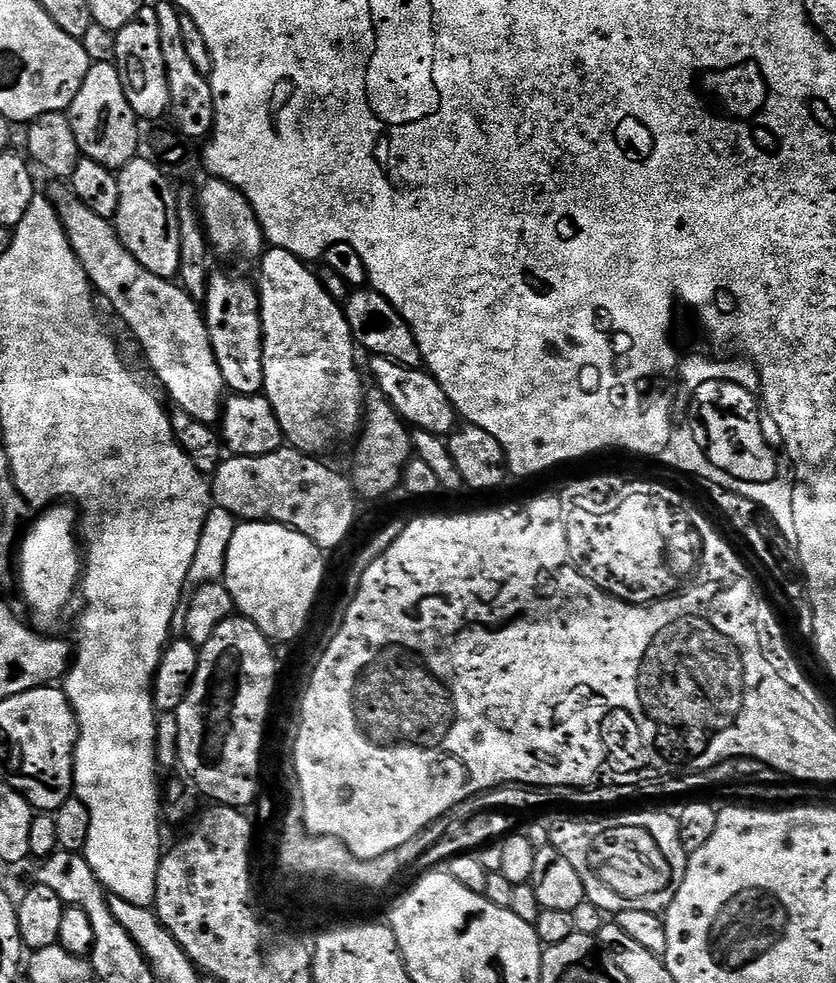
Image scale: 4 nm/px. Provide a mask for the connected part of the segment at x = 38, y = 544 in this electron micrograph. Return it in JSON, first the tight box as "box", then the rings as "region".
{"box":[18,502,82,630],"region":[[[57,502],[45,507],[44,512],[30,527],[23,533],[18,545],[18,588],[32,611],[31,623],[40,630],[52,630],[56,623],[64,616],[72,595],[77,595],[78,585],[82,580],[82,548],[78,543],[78,512],[75,507],[64,502]]]}

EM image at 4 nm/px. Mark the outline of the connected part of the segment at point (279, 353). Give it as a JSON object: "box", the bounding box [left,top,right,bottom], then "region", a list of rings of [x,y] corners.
{"box":[258,247,366,454],"region":[[[269,247],[267,251],[259,257],[260,280],[258,279],[258,291],[260,293],[260,325],[264,335],[264,349],[262,350],[262,374],[264,375],[263,395],[274,406],[274,414],[278,418],[278,426],[282,426],[284,439],[291,447],[299,448],[301,452],[309,454],[324,454],[327,448],[332,448],[335,444],[344,444],[355,441],[361,435],[364,422],[364,410],[366,407],[366,387],[360,381],[360,372],[356,369],[356,352],[358,345],[352,338],[352,331],[346,322],[341,301],[335,300],[324,288],[323,279],[319,275],[315,276],[311,272],[309,265],[303,260],[299,260],[290,250]]]}

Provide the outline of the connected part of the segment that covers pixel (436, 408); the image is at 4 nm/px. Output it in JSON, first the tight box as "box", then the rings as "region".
{"box":[368,356,457,437],"region":[[[372,356],[368,368],[376,379],[375,387],[392,404],[401,420],[413,429],[421,428],[435,436],[447,437],[457,427],[456,408],[446,398],[446,390],[423,367],[407,368],[385,356]]]}

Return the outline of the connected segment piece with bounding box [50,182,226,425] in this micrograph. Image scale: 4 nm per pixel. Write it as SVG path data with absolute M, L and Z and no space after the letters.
M60 182L53 185L50 191L52 205L60 213L72 249L78 262L82 262L82 270L86 270L93 289L112 303L121 322L140 343L153 374L160 379L159 387L168 391L167 399L172 399L175 407L190 414L190 418L215 425L222 416L226 389L201 305L190 299L179 283L150 274L150 270L126 250L112 220L94 214L86 202L74 195L71 187Z

